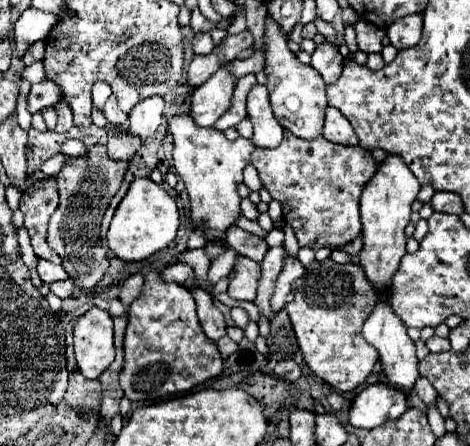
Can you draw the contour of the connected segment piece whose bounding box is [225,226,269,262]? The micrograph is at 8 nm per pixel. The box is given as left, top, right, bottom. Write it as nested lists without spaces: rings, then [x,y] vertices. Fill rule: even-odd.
[[[239,226],[229,228],[229,232],[225,236],[225,242],[227,242],[227,246],[235,248],[241,256],[247,256],[247,258],[251,258],[255,262],[261,262],[265,252],[269,250],[269,246],[265,244],[263,238],[257,238],[253,234],[241,230]]]

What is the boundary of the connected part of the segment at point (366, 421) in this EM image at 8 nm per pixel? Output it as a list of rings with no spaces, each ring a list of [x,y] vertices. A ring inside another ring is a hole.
[[[385,384],[367,386],[349,408],[349,424],[355,428],[377,428],[387,420],[397,420],[407,410],[407,398]]]

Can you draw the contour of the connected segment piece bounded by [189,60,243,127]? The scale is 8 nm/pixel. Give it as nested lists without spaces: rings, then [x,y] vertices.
[[[235,60],[219,68],[203,86],[195,88],[191,94],[191,110],[193,120],[200,127],[211,127],[215,120],[229,110],[235,82],[241,78],[243,66],[235,66]]]

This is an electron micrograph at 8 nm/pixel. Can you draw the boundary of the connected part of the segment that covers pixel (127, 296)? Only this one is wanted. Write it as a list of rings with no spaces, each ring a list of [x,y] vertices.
[[[133,274],[125,280],[121,292],[119,292],[119,300],[123,302],[123,306],[129,306],[141,292],[143,288],[143,274]]]

